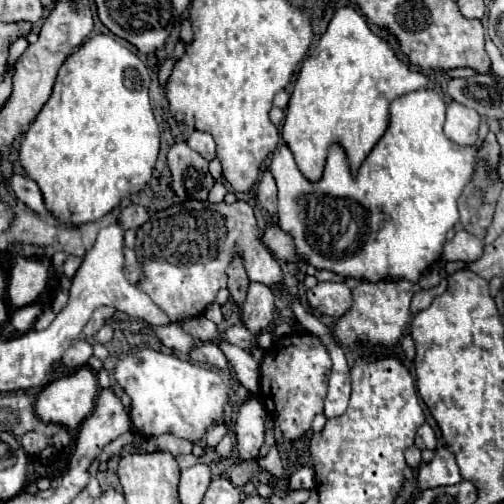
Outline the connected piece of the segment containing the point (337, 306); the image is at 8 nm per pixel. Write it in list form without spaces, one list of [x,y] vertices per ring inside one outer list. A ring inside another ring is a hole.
[[[319,282],[307,292],[307,300],[317,312],[341,318],[353,304],[353,292],[341,282]]]

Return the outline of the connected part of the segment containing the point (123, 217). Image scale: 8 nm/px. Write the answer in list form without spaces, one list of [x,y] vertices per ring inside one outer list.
[[[129,204],[121,210],[119,214],[119,222],[121,226],[127,230],[127,228],[139,228],[143,226],[145,222],[149,220],[149,210],[145,206],[139,206],[139,204]]]

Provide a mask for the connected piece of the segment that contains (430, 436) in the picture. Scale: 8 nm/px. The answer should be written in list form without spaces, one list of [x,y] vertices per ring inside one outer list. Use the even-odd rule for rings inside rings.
[[[423,424],[419,430],[417,430],[417,436],[415,436],[415,446],[417,448],[435,448],[435,432],[433,432],[433,428],[429,426],[429,424]]]

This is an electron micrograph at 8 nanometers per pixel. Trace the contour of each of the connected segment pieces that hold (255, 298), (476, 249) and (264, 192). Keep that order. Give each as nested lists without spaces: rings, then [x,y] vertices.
[[[251,282],[249,290],[247,290],[247,300],[245,306],[241,308],[241,320],[243,324],[253,330],[253,332],[261,332],[267,330],[273,314],[275,314],[275,302],[273,302],[273,292],[259,282]]]
[[[459,230],[451,242],[445,244],[443,258],[447,262],[475,262],[483,256],[485,242],[475,238],[473,234]]]
[[[269,168],[263,172],[257,184],[257,200],[271,214],[271,220],[277,220],[277,186]]]

